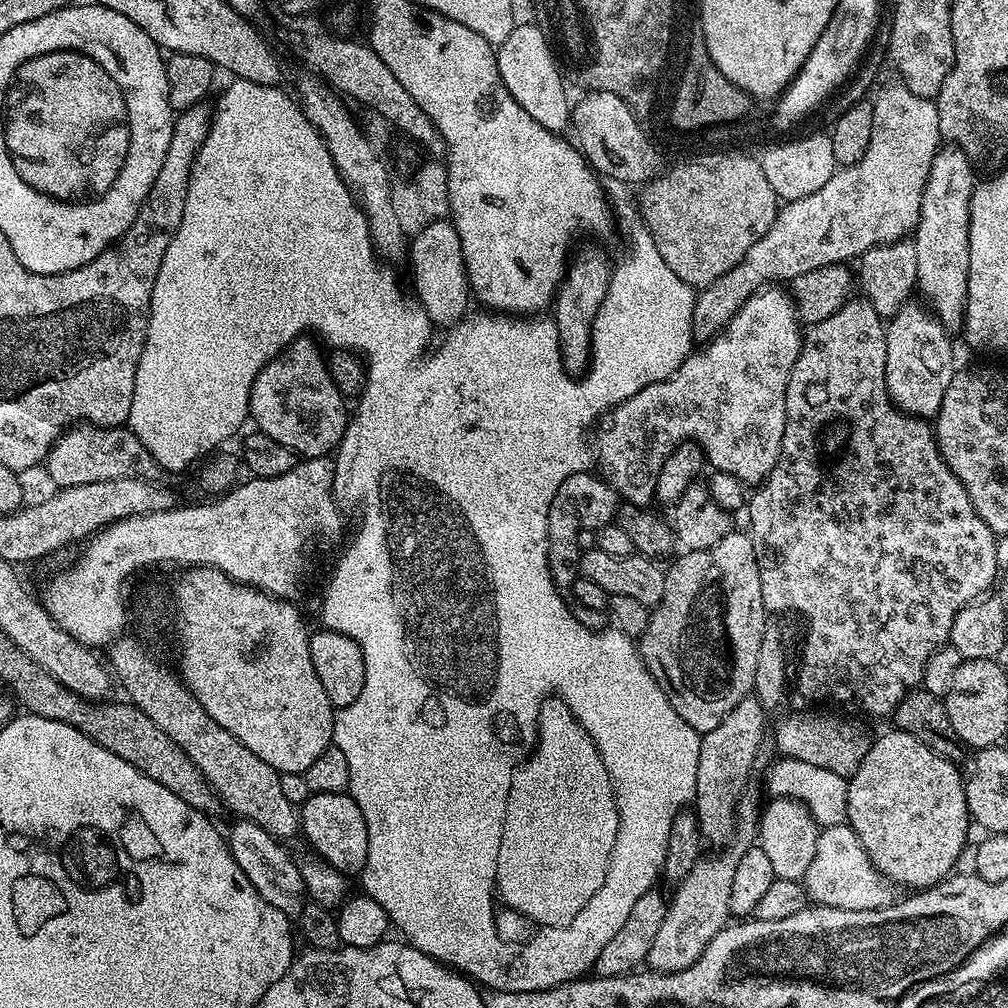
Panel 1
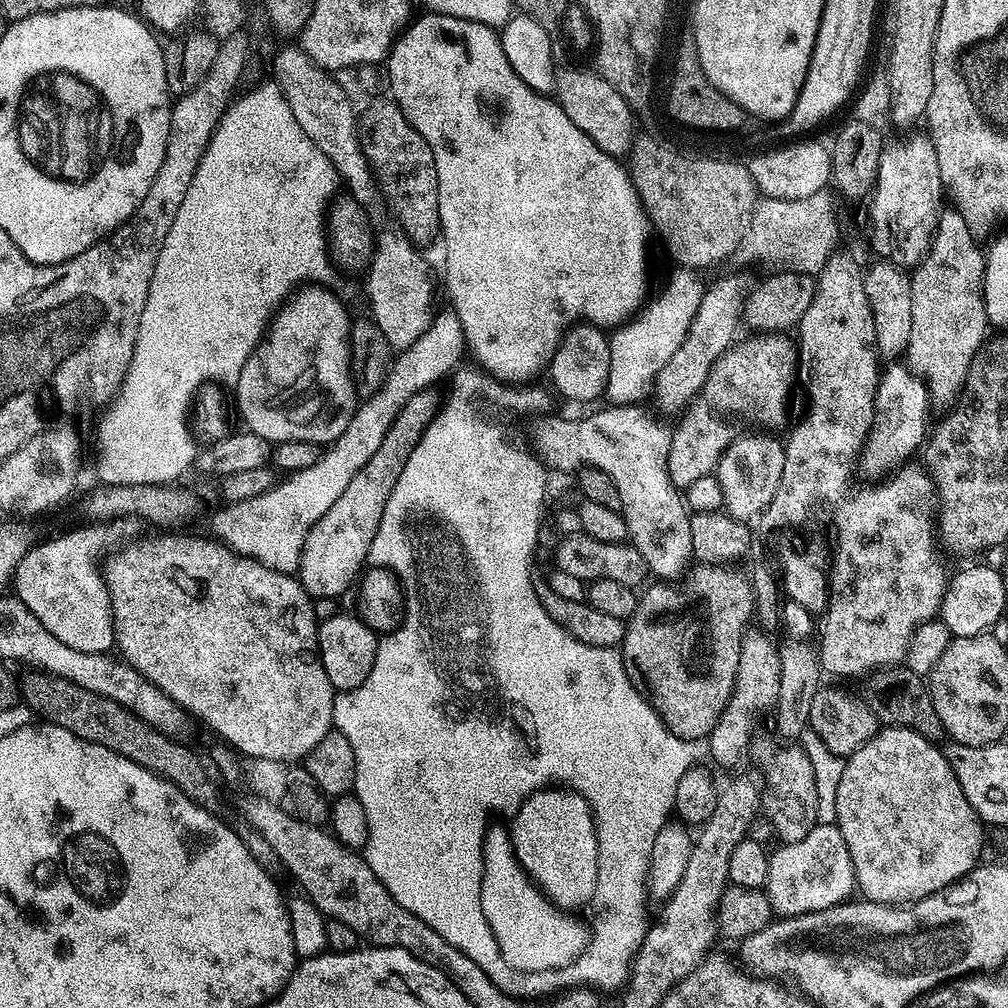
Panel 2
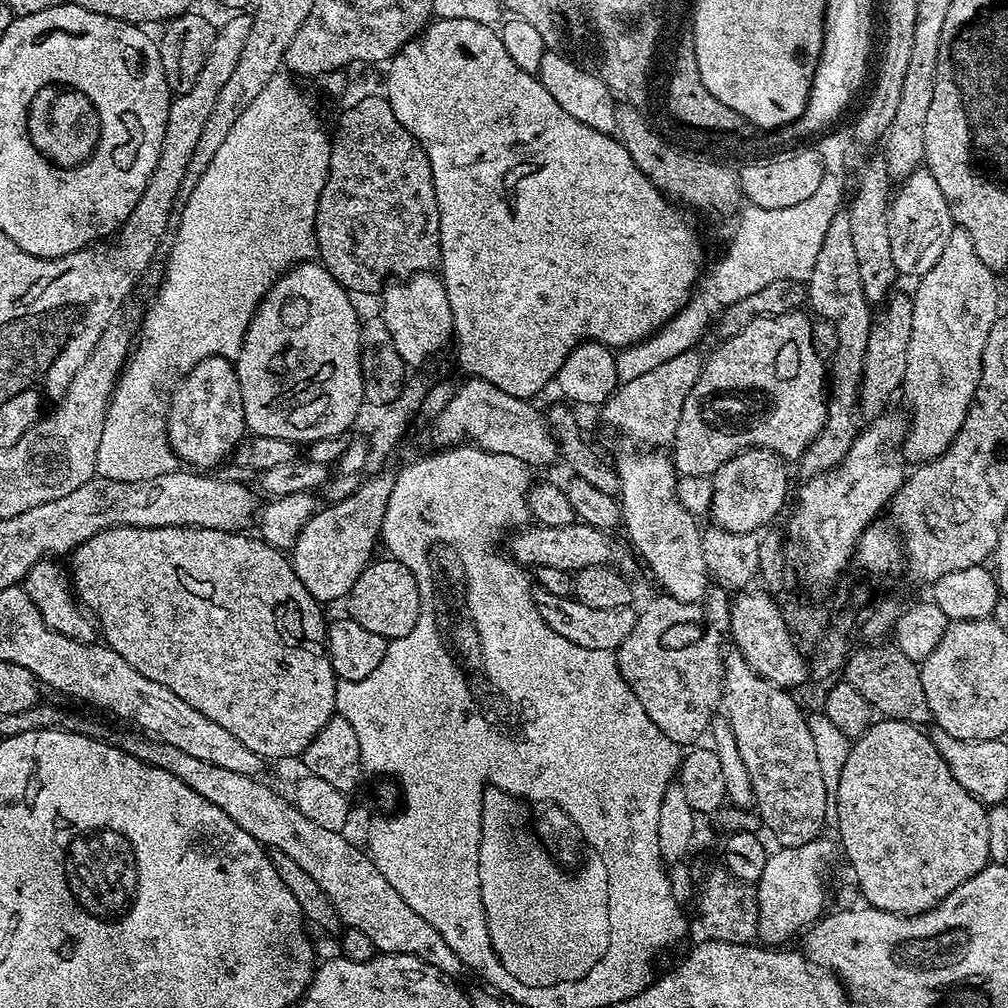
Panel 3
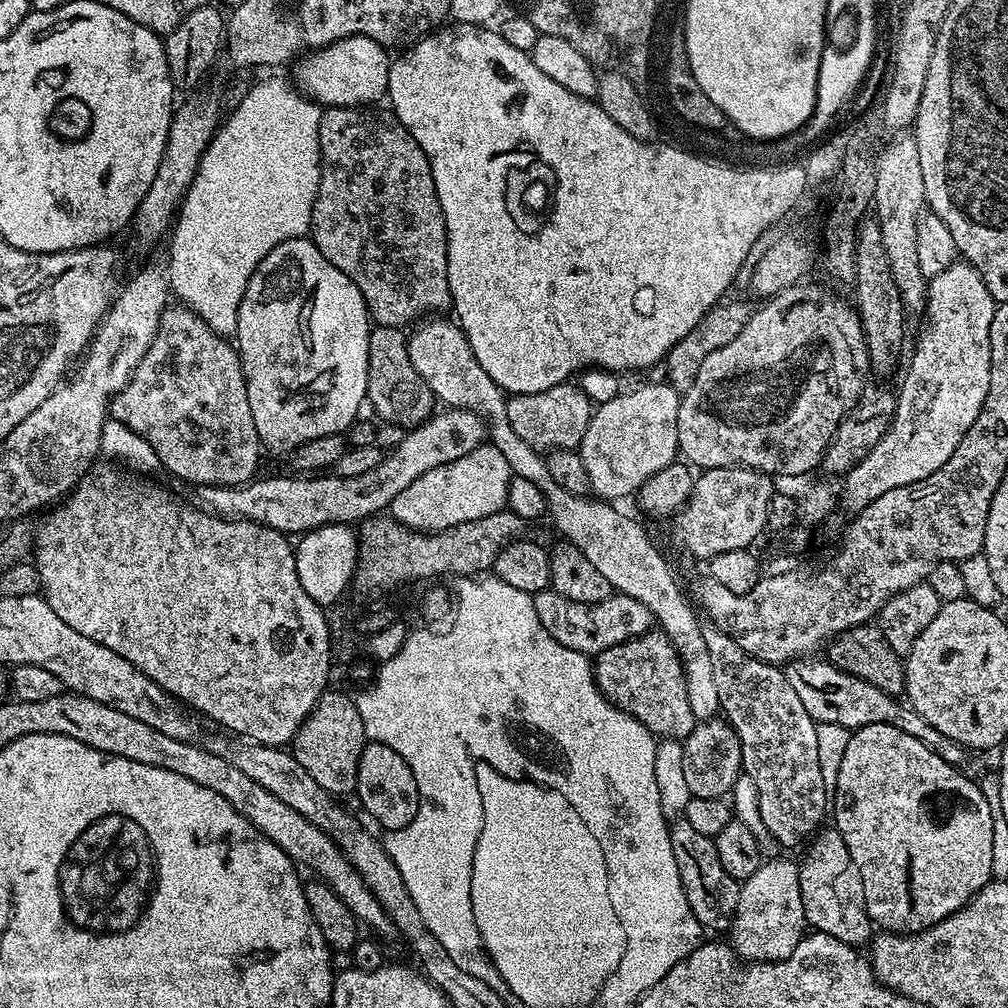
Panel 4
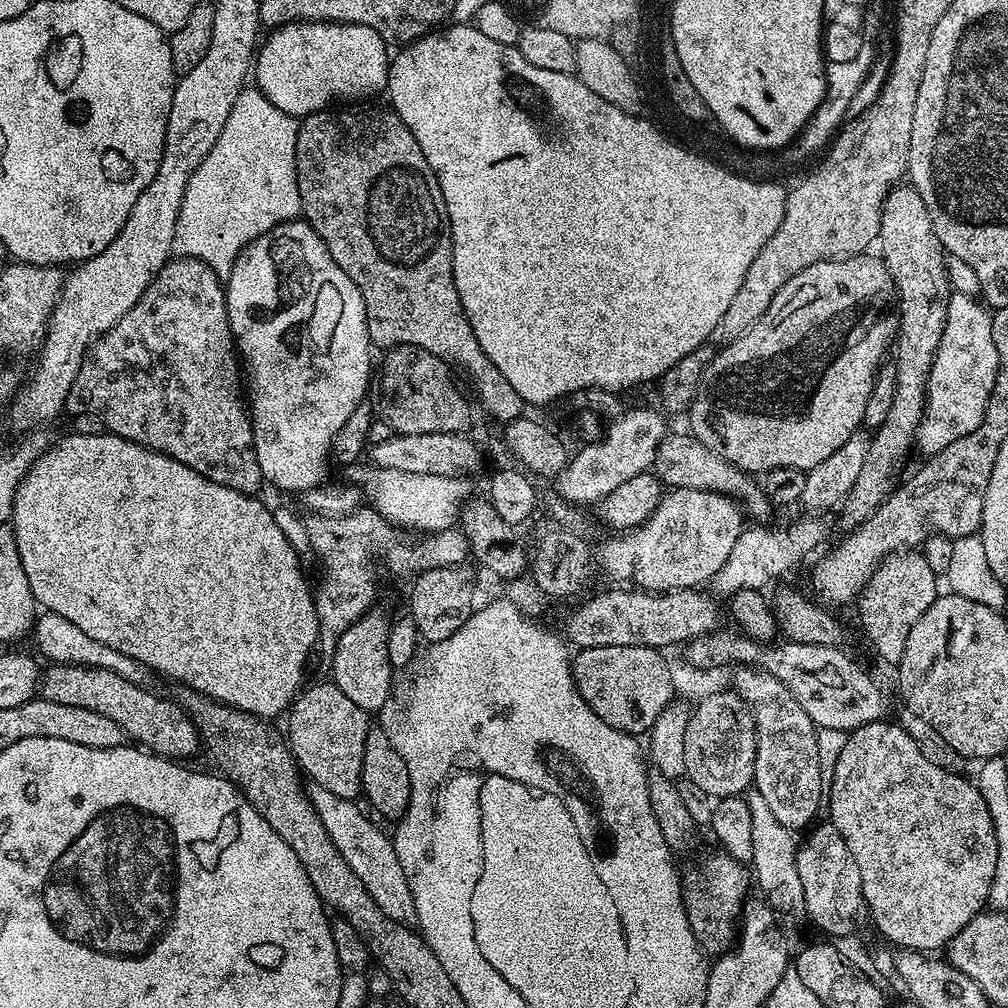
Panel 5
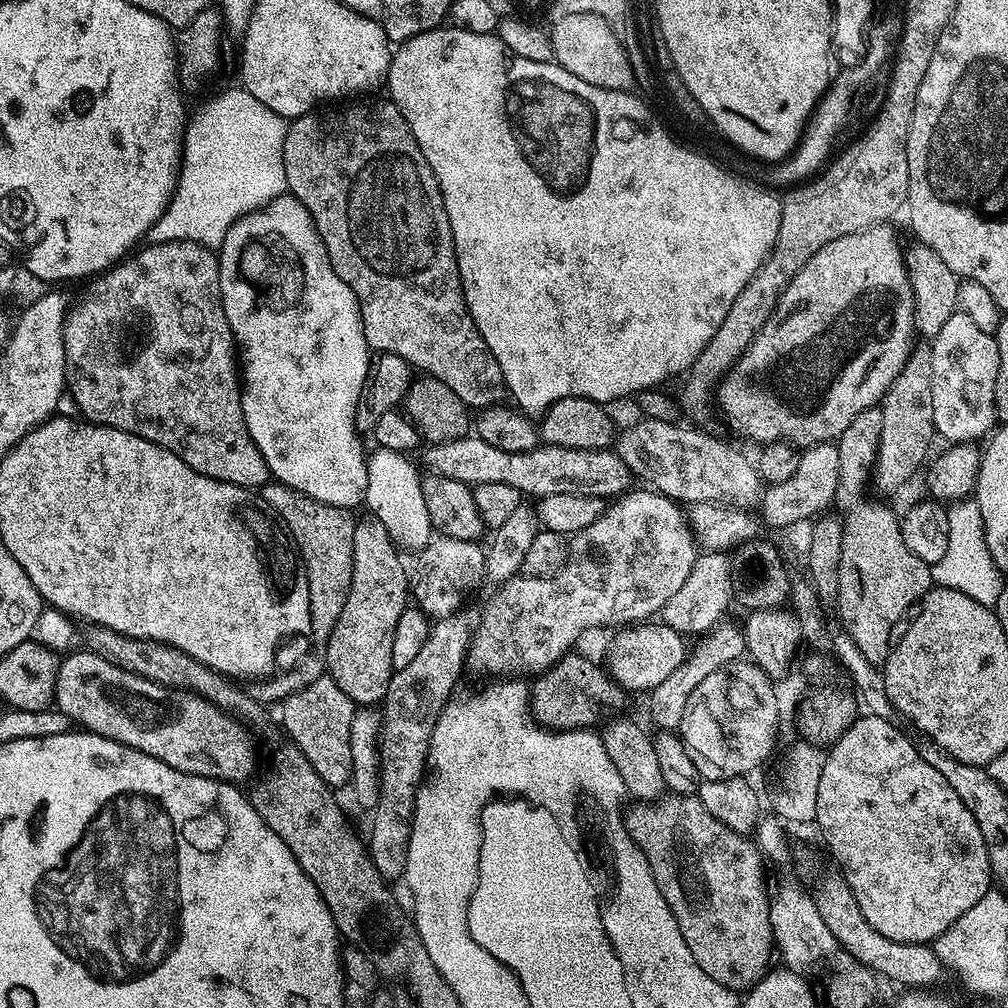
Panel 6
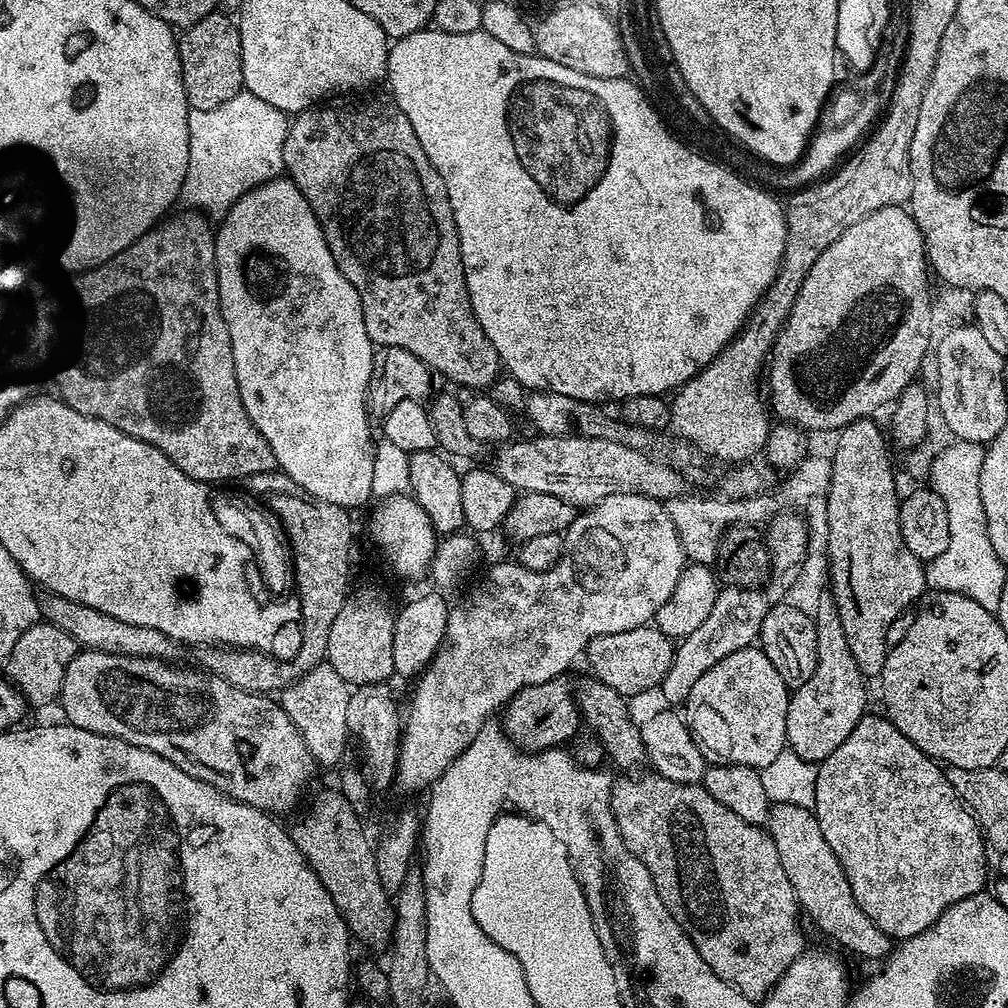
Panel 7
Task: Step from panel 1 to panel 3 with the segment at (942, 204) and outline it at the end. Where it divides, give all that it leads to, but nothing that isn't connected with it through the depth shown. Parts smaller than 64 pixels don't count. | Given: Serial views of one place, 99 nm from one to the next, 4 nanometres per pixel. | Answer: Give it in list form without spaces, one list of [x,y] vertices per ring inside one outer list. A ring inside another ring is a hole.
[[[953,227],[946,250],[942,250],[942,254],[938,257],[938,262],[934,262],[934,267],[926,273],[926,275],[919,277],[916,292],[911,293],[912,305],[914,306],[914,322],[910,330],[910,346],[906,354],[906,374],[904,375],[904,383],[902,385],[902,396],[908,399],[908,412],[906,420],[906,431],[902,439],[902,448],[904,446],[903,455],[910,459],[916,460],[912,462],[927,462],[935,460],[937,456],[943,454],[950,446],[950,442],[954,440],[958,434],[958,430],[962,426],[962,422],[968,413],[970,402],[976,396],[976,387],[980,381],[980,370],[982,368],[982,354],[986,346],[986,338],[990,334],[990,326],[994,326],[998,309],[996,307],[1000,304],[1000,296],[996,293],[996,276],[997,273],[993,269],[986,266],[986,262],[982,262],[982,258],[978,258],[978,254],[974,250],[974,246],[970,242],[970,234],[964,228]]]

